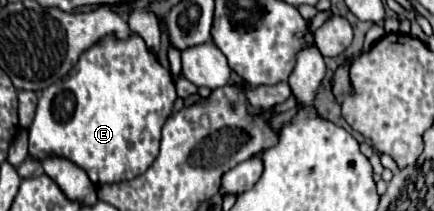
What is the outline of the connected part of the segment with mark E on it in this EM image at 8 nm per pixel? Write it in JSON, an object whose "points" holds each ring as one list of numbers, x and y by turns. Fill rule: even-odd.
{"points":[[132,34,128,40,106,36,90,50,86,50,80,56,80,62,62,80,42,92,34,120,30,124,28,152,34,160,40,162,48,156,68,158,86,170,96,186,132,180,144,174,144,170,148,170,152,164,152,158,156,158,156,150,160,148,160,130,166,118,172,114,176,98,178,94,170,70,166,70,156,60,156,56,148,50,138,34]]}

